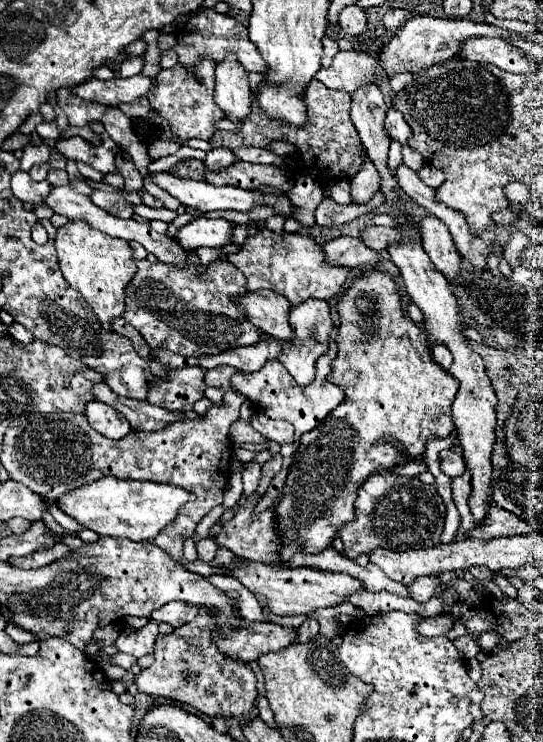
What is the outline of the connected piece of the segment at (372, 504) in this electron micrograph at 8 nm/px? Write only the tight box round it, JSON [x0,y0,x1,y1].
[339,471,445,559]

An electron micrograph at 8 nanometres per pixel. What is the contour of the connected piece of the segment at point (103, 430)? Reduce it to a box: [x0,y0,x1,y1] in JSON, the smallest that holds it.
[85,401,131,441]

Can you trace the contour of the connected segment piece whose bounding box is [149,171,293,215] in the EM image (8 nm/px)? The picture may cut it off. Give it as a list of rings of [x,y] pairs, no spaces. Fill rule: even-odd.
[[[149,173],[151,181],[155,185],[159,185],[161,189],[165,189],[169,195],[173,195],[175,199],[179,199],[183,205],[193,207],[201,213],[209,213],[209,211],[225,211],[225,209],[237,209],[237,211],[249,211],[255,205],[269,205],[273,209],[277,209],[279,213],[293,213],[293,205],[287,197],[271,197],[271,195],[261,195],[257,191],[247,191],[247,189],[239,189],[239,187],[227,187],[227,185],[211,185],[207,181],[195,181],[195,179],[183,179],[177,177],[173,173]]]

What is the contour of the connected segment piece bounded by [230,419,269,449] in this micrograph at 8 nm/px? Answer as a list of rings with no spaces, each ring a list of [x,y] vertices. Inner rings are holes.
[[[238,419],[230,428],[230,439],[238,445],[244,443],[265,444],[269,449],[269,442],[251,426],[250,421]]]

